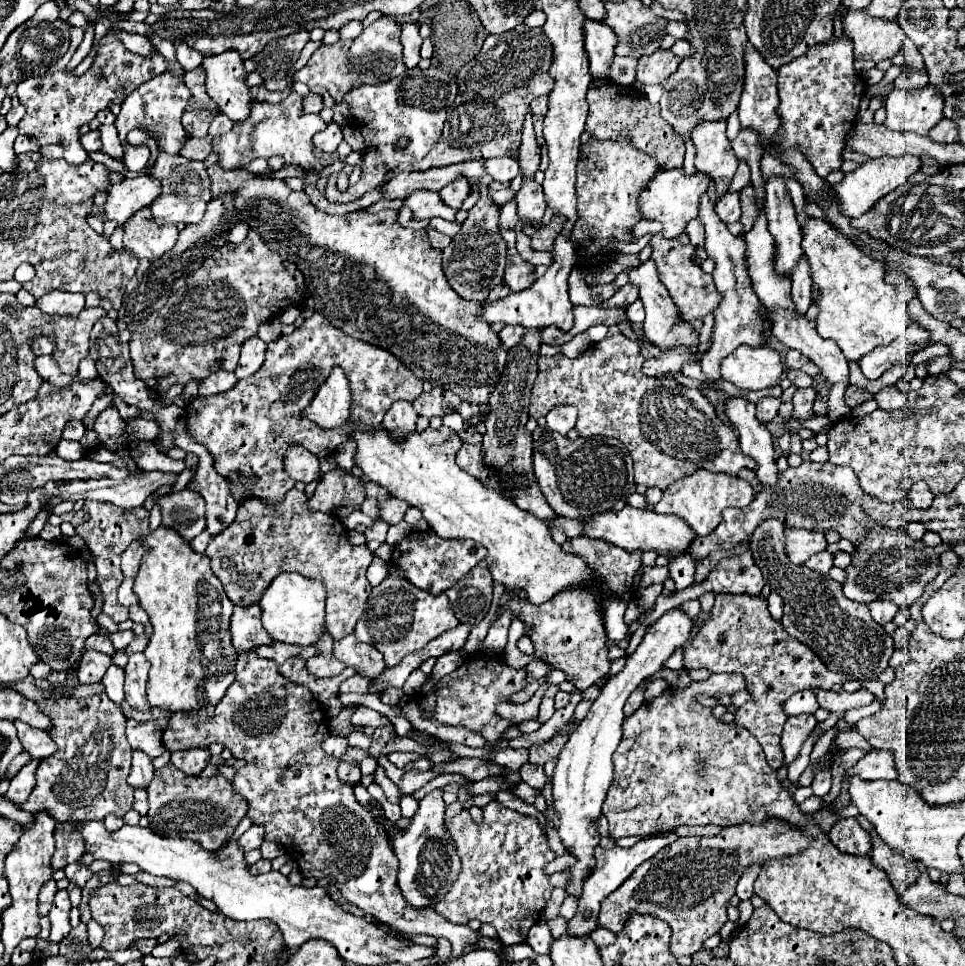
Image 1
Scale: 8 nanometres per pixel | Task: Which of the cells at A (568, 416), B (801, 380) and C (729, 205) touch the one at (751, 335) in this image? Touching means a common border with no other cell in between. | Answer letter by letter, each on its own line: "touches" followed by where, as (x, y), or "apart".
A: apart
B: apart
C: touches (718, 217)

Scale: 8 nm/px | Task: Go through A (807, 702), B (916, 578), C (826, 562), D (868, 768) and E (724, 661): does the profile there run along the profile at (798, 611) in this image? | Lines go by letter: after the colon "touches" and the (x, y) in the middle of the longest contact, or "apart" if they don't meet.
A: apart
B: touches (851, 599)
C: touches (815, 570)
D: apart
E: touches (811, 651)

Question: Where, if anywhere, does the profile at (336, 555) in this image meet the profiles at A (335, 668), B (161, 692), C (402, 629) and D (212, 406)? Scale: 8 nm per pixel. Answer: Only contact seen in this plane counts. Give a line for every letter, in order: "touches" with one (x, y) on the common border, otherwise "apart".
A: touches (331, 635)
B: touches (219, 579)
C: touches (363, 610)
D: touches (267, 499)

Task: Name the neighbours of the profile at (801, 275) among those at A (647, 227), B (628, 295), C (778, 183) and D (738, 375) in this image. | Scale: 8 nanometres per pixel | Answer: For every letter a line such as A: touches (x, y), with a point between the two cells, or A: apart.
A: apart
B: apart
C: touches (796, 265)
D: apart

